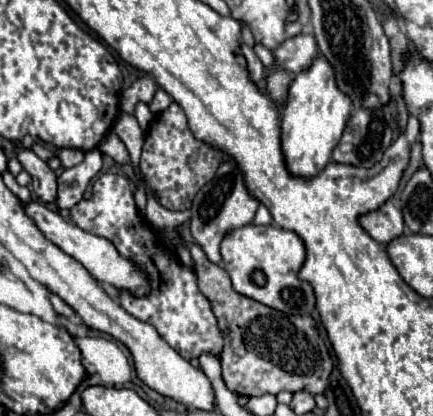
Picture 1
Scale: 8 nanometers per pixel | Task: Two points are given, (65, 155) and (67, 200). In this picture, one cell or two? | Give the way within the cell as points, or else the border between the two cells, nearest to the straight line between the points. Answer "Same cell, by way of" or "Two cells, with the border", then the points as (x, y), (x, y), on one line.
Two cells, with the border (61, 170), (66, 168), (73, 168), (74, 166), (78, 166), (78, 164), (81, 164), (84, 161), (85, 153)

